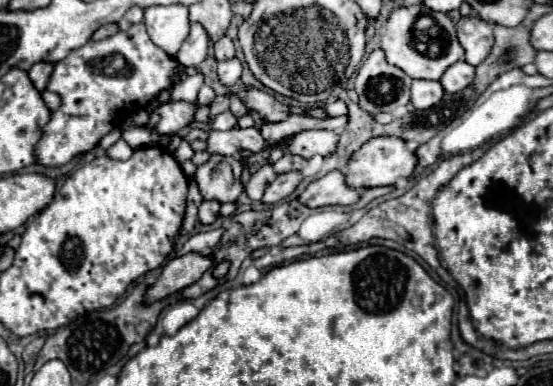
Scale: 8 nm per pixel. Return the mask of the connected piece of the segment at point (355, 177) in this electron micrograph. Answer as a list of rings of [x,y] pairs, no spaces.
[[[380,136],[366,142],[360,150],[356,150],[346,166],[346,186],[354,186],[356,190],[362,188],[376,188],[376,186],[394,186],[398,176],[410,176],[416,166],[416,156],[408,150],[406,142],[394,136]]]

